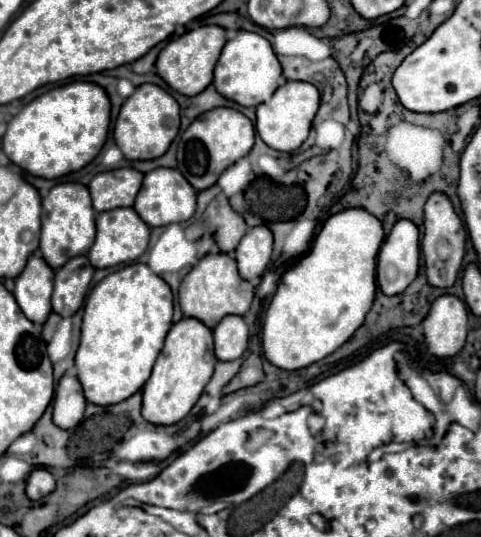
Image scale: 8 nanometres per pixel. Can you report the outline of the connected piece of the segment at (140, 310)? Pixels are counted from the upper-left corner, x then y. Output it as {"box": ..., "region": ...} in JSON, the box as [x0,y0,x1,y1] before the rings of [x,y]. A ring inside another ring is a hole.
{"box":[76,263,172,405],"region":[[[132,263],[106,275],[88,295],[84,305],[84,321],[80,347],[76,351],[76,371],[88,403],[114,405],[144,387],[152,373],[152,365],[162,351],[164,337],[172,327],[172,291],[148,265]]]}

